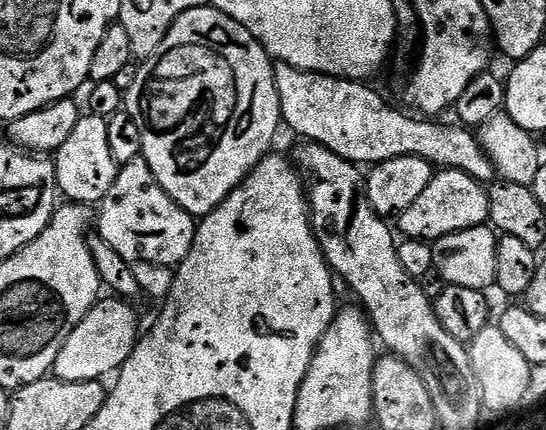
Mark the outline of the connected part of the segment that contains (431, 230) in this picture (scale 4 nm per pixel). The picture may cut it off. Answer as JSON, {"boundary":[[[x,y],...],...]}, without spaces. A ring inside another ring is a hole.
{"boundary":[[[453,168],[440,170],[433,175],[430,186],[398,218],[399,235],[410,240],[435,242],[446,234],[470,230],[487,225],[490,220],[490,192],[470,174]]]}

